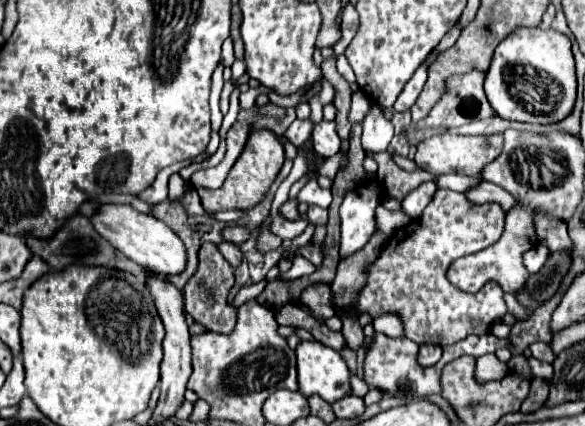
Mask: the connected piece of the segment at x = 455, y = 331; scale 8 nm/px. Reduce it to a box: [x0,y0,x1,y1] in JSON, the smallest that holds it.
[356,190,508,348]

